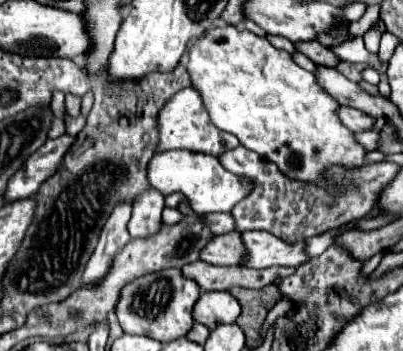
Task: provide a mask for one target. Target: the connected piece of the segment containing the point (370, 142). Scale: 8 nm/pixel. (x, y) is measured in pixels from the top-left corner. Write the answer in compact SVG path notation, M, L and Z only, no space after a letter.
M366 130L366 132L356 132L354 138L356 138L358 144L362 144L366 150L376 150L376 146L378 146L378 132L370 132L370 130Z

